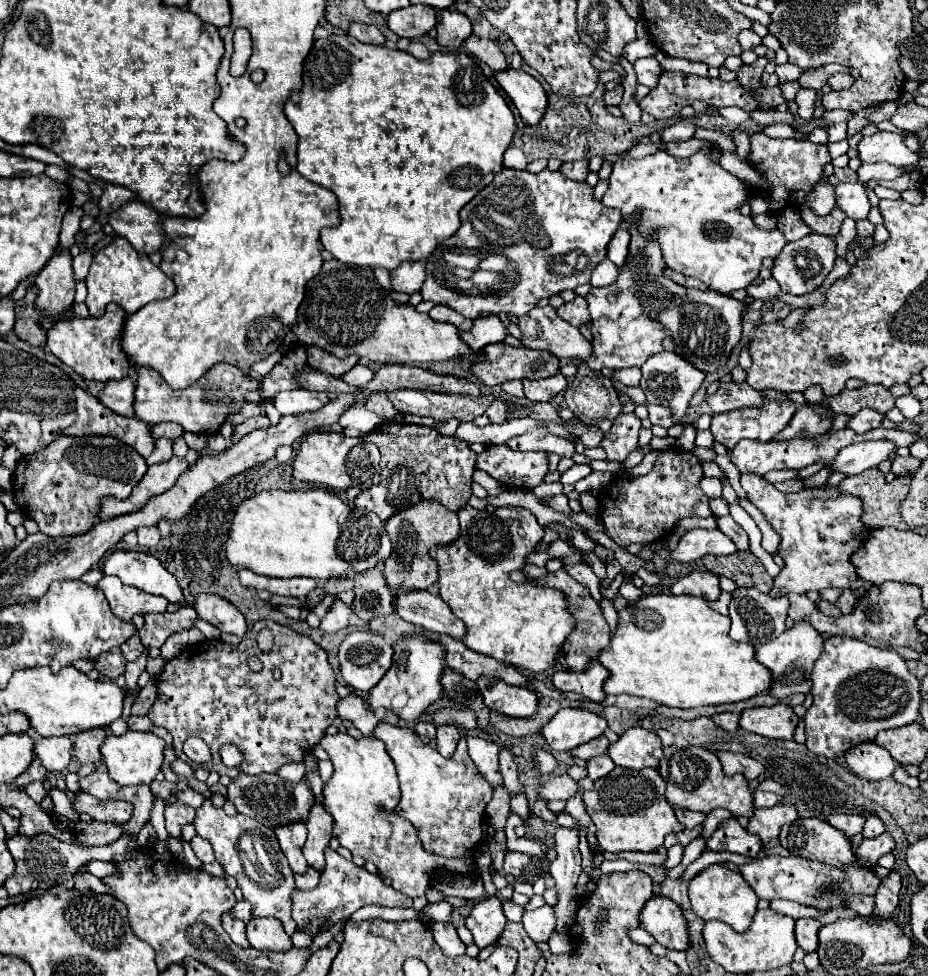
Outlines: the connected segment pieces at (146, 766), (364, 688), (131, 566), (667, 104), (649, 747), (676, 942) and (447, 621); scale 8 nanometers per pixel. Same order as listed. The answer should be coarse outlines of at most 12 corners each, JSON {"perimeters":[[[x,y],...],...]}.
{"perimeters":[[[154,732],[108,736],[102,760],[122,786],[150,784],[166,742]],[[354,630],[340,644],[342,680],[370,692],[392,664],[382,636]],[[116,550],[102,572],[184,604],[178,580],[150,554]],[[662,72],[640,100],[656,120],[694,100],[758,110],[738,80]],[[628,728],[608,756],[622,768],[656,768],[656,732]],[[652,896],[640,924],[670,950],[690,948],[682,908]],[[430,590],[398,592],[398,614],[462,640],[466,626]]]}

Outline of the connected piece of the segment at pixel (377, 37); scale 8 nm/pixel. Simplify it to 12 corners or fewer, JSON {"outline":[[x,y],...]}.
{"outline":[[354,22],[348,34],[366,44],[384,44],[384,34],[376,26]]}

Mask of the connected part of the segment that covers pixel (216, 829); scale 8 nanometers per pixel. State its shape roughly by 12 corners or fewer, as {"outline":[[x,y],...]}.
{"outline":[[210,800],[194,828],[252,916],[278,918],[288,936],[294,872],[272,828],[226,816]]}

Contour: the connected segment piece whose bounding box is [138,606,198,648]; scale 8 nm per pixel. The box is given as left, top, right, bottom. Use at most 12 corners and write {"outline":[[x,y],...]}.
{"outline":[[192,606],[148,614],[138,632],[144,646],[162,646],[198,618]]}

